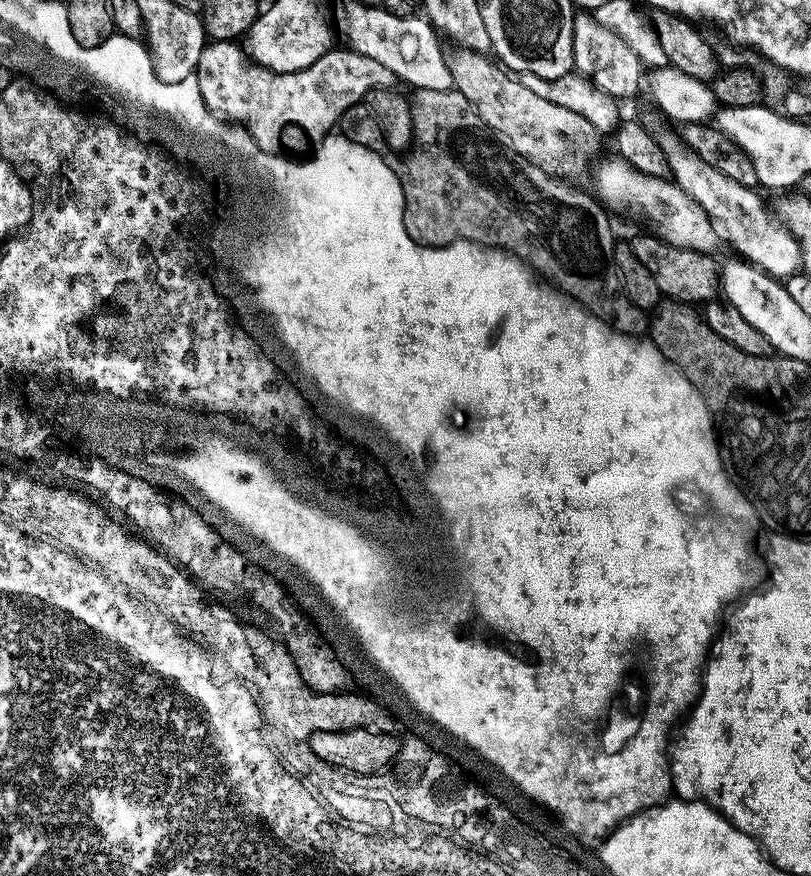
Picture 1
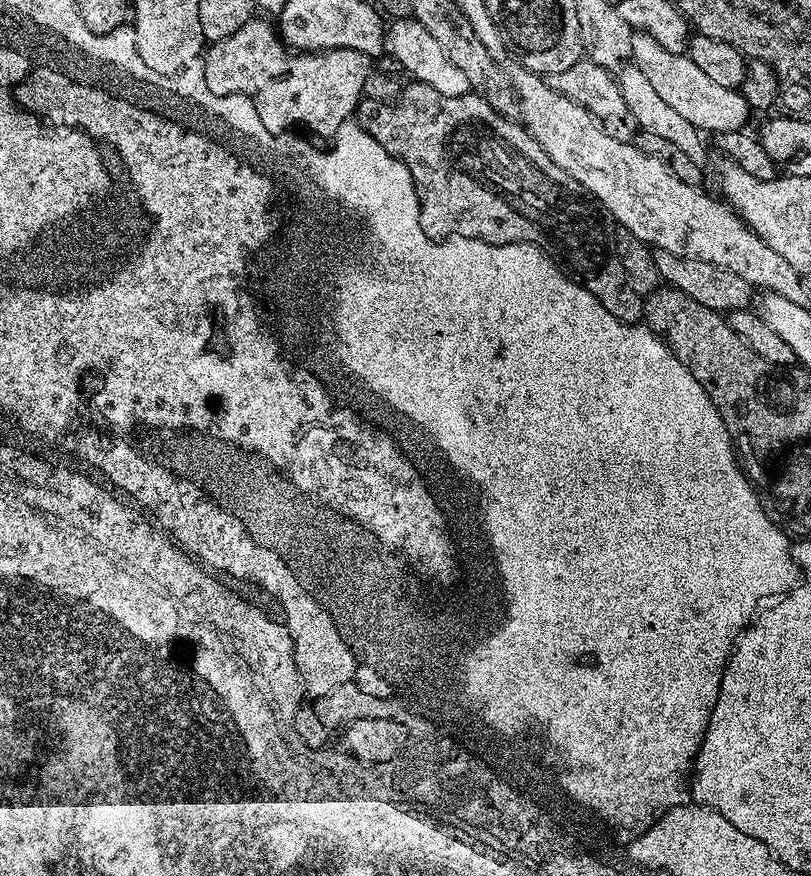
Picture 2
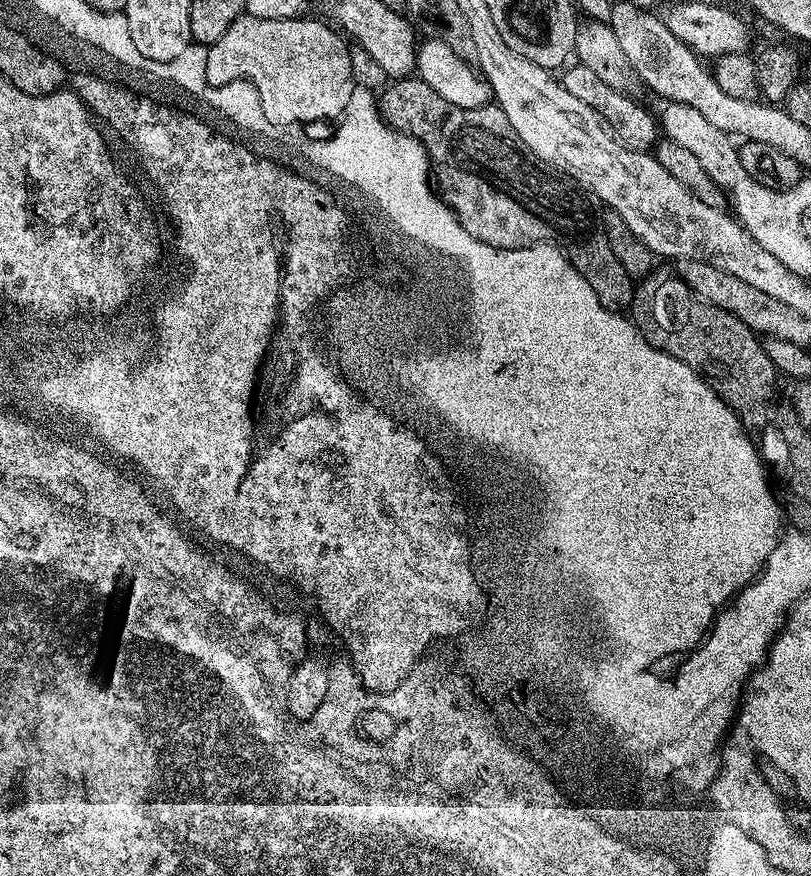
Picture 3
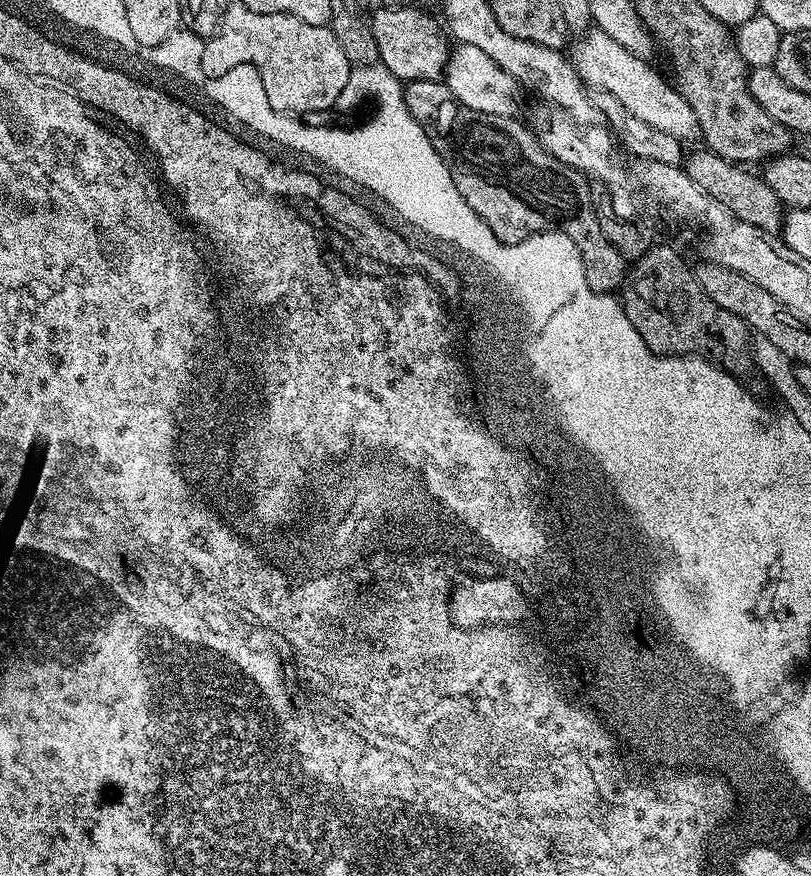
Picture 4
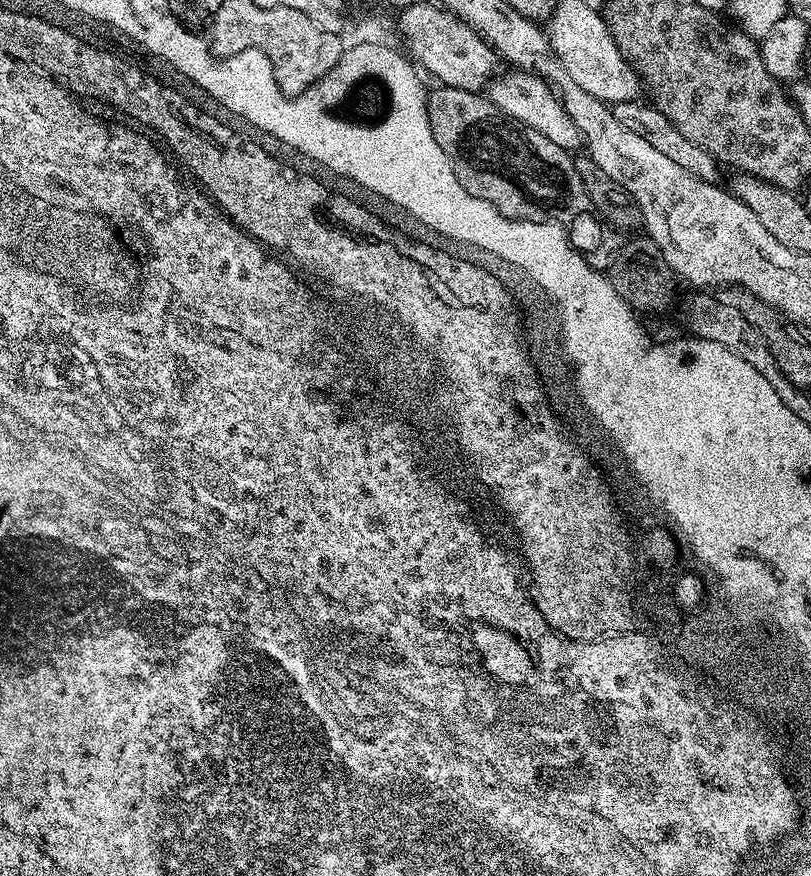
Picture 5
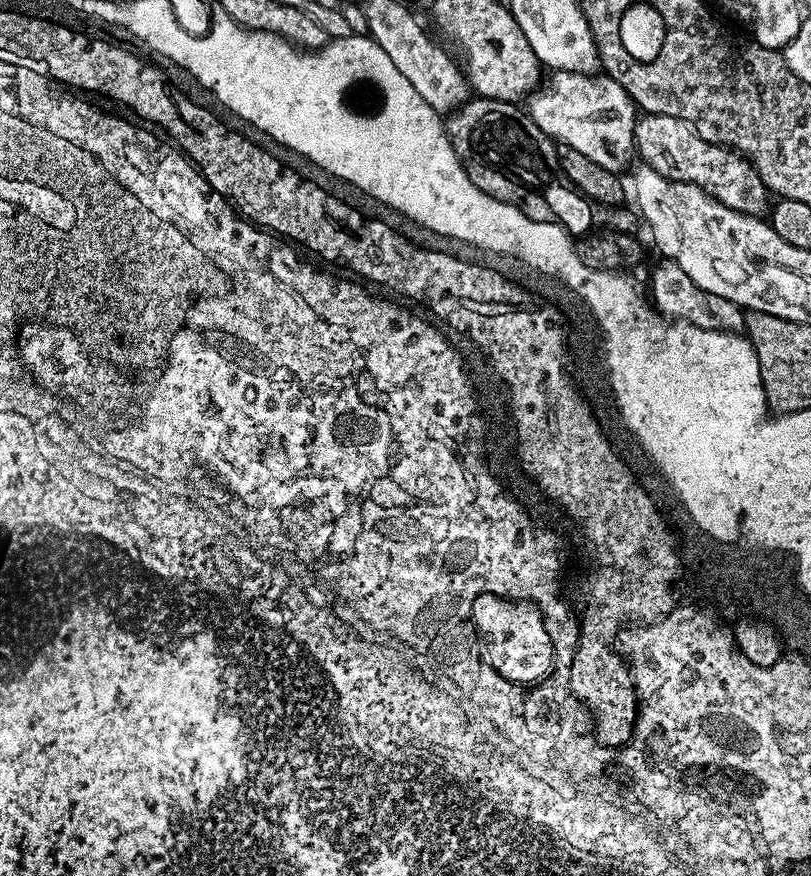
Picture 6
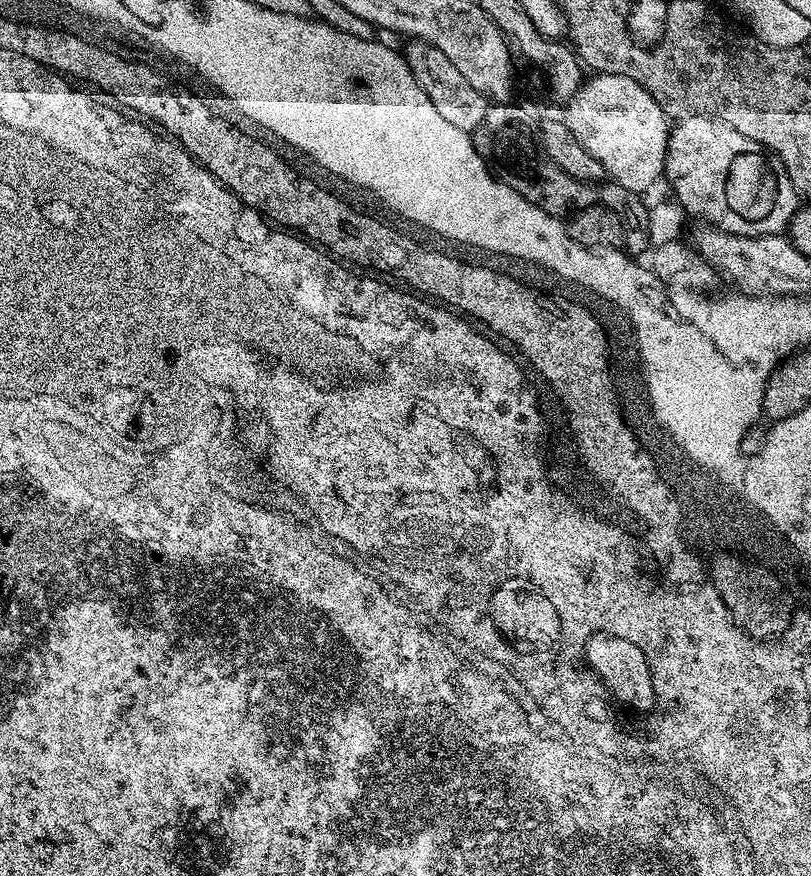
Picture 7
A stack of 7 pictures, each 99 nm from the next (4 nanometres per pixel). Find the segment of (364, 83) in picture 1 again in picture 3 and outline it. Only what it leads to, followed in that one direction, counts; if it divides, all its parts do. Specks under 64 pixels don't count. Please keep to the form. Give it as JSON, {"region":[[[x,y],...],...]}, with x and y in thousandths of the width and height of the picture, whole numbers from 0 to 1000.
{"region":[[[305,16],[292,19],[282,33],[255,56],[254,92],[259,98],[279,98],[290,91],[306,91],[317,100],[328,135],[348,144],[390,142],[393,137],[413,138],[423,132],[429,127],[432,107],[440,100],[433,80],[434,55],[408,26],[398,22],[375,22],[344,23]]]}

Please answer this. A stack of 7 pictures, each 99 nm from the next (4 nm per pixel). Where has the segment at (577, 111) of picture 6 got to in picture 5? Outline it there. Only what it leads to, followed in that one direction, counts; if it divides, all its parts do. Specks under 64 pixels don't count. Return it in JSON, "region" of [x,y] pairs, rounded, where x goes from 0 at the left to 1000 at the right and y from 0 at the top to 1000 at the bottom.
{"region":[[[631,80],[628,83],[628,87],[613,86],[600,97],[599,108],[609,116],[609,121],[614,121],[614,126],[619,126],[629,135],[663,148],[663,153],[678,158],[683,167],[702,171],[709,171],[710,168],[714,170],[718,164],[715,150],[708,144],[703,130],[695,124],[695,118],[681,97],[655,82]]]}

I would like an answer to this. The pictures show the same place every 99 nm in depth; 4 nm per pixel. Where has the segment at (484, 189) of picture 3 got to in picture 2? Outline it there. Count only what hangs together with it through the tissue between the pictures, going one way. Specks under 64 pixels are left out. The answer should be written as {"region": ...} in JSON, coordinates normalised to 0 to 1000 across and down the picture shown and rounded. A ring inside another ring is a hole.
{"region":[[[503,94],[482,116],[445,113],[439,120],[436,139],[506,194],[508,210],[513,213],[515,253],[527,273],[567,269],[607,280],[654,277],[674,288],[695,288],[700,301],[705,301],[710,323],[727,331],[757,363],[768,370],[793,366],[794,342],[774,324],[772,308],[757,291],[756,271],[750,271],[748,263],[740,257],[741,243],[730,225],[674,178],[635,136],[614,130],[589,108],[551,110],[540,107],[535,98]],[[637,242],[646,242],[651,257],[641,256]]]}

